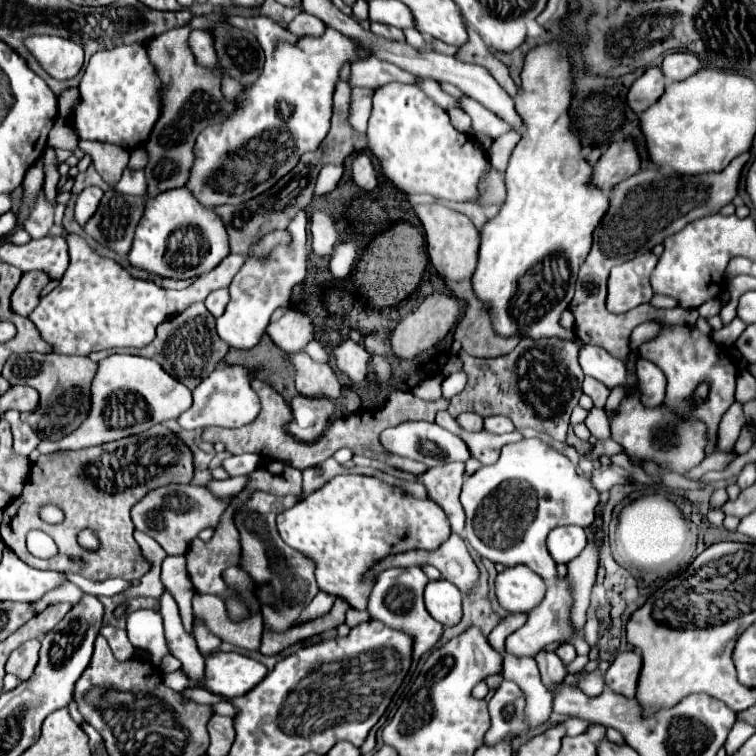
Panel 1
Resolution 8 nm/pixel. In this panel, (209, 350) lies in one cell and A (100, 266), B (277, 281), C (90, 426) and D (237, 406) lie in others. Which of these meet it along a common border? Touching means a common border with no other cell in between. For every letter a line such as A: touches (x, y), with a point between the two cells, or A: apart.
A: touches (156, 328)
B: touches (219, 335)
C: touches (149, 358)
D: touches (212, 370)

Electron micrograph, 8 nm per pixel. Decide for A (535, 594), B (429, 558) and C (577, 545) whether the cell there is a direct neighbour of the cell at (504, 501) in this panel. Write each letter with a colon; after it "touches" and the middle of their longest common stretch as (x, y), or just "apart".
A: touches (530, 569)
B: touches (466, 542)
C: touches (551, 531)

